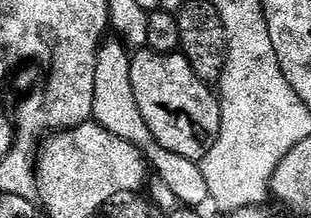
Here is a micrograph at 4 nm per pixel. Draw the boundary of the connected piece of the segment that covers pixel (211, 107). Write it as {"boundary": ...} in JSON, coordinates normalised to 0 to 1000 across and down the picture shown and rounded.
{"boundary":[[[457,220],[447,248],[434,243],[418,271],[424,312],[424,422],[437,422],[437,477],[450,477],[450,518],[476,564],[476,587],[489,587],[489,624],[540,697],[566,697],[592,734],[617,734],[630,748],[650,748],[656,716],[682,697],[682,661],[707,624],[707,532],[714,528],[714,472],[704,436],[688,431],[666,381],[650,376],[630,349],[617,294],[582,248],[563,239],[547,248],[508,248],[479,220]]]}

